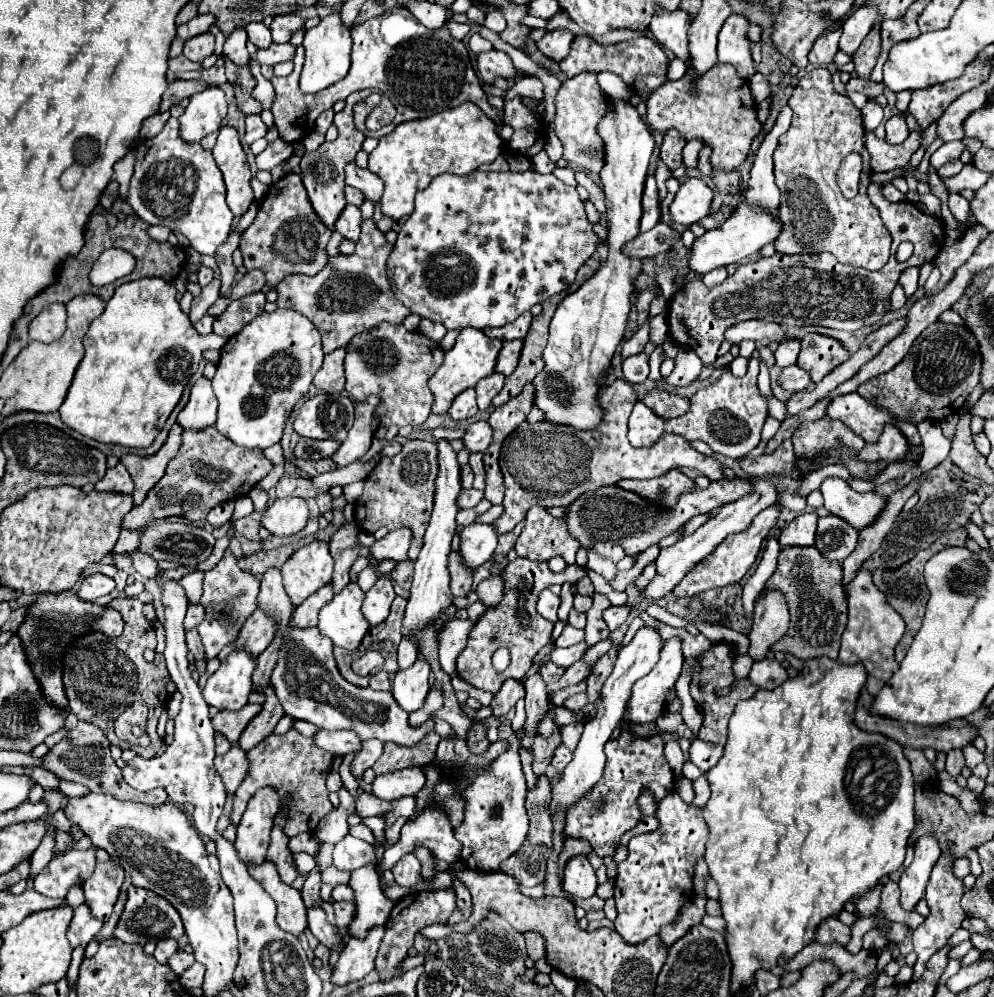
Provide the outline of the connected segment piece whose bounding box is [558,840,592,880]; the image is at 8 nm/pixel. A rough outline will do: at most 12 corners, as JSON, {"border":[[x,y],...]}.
{"border":[[566,840],[558,858],[558,878],[574,856],[588,856],[592,848],[584,840]]}

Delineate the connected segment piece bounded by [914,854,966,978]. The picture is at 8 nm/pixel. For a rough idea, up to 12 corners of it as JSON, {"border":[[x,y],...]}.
{"border":[[942,854],[926,886],[930,916],[914,930],[914,978],[966,914],[962,880]]}

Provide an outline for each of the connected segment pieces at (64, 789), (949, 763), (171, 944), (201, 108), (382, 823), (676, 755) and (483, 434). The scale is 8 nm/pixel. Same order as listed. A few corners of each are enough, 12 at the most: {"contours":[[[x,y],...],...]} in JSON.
{"contours":[[[58,778],[58,788],[64,796],[88,794],[82,784],[70,784]],[[950,750],[946,770],[952,778],[964,766],[962,750]],[[162,940],[156,944],[154,958],[168,962],[178,950],[176,940]],[[208,86],[190,98],[180,136],[200,142],[220,128],[226,96]],[[384,816],[367,817],[362,821],[374,832],[374,846],[386,842]],[[673,733],[662,735],[664,754],[675,775],[686,762]],[[480,420],[462,436],[470,454],[484,452],[492,440],[490,424]]]}

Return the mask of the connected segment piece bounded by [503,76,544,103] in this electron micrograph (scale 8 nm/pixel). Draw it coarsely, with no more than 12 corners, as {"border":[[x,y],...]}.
{"border":[[525,76],[504,93],[504,103],[518,94],[540,100],[543,84]]}

